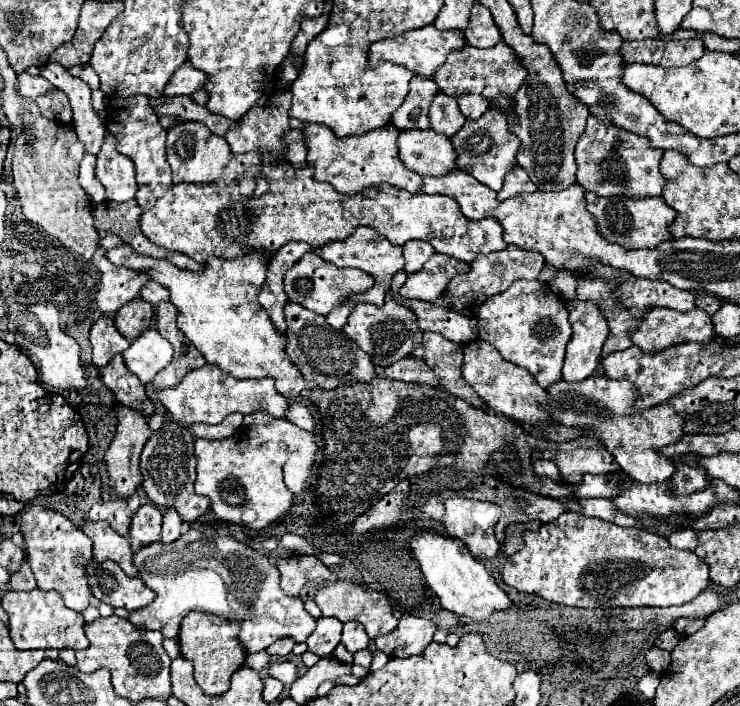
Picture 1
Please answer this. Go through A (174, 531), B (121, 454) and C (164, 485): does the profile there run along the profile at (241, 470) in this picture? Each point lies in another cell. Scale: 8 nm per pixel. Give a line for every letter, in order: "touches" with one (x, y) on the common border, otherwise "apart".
A: apart
B: apart
C: touches (195, 477)

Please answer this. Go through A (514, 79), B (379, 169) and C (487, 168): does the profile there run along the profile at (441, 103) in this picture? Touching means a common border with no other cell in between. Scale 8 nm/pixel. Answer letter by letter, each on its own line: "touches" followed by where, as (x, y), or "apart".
A: touches (447, 94)
B: apart
C: touches (458, 129)

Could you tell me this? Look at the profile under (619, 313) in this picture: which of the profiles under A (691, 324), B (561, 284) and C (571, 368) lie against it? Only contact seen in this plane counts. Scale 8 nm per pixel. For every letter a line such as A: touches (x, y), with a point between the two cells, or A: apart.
A: touches (656, 306)
B: touches (576, 287)
C: touches (603, 317)

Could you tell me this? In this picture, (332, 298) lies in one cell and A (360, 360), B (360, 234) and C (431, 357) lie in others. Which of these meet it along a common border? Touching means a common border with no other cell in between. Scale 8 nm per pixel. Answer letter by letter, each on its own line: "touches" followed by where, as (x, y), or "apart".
A: touches (307, 308)
B: touches (347, 267)
C: apart

